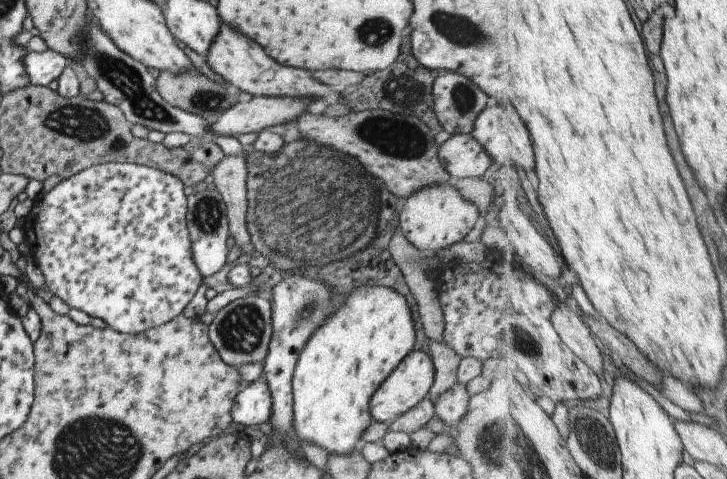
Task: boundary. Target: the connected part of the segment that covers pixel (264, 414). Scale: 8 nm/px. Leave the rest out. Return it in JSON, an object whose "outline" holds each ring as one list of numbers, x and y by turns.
{"outline":[[258,377,255,382,240,389,231,404,231,420,241,426,269,424,271,395,265,381]]}

